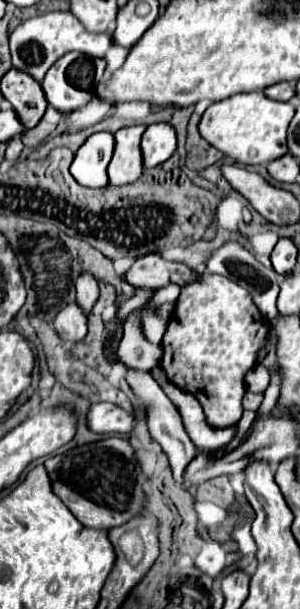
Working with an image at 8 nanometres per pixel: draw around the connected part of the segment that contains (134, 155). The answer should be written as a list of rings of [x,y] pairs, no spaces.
[[[134,125],[134,127],[120,129],[114,135],[116,147],[108,167],[112,185],[128,185],[128,183],[134,183],[142,175],[144,165],[142,165],[140,139],[144,131],[146,131],[146,125]]]

